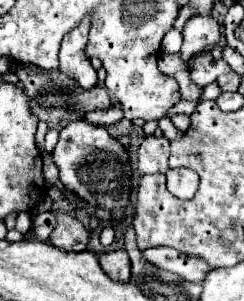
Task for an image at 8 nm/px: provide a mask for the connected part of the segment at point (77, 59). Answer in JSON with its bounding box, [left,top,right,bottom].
[59,20,97,88]

